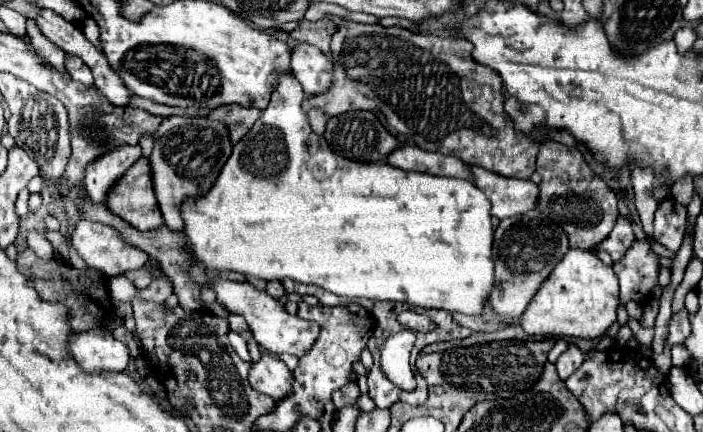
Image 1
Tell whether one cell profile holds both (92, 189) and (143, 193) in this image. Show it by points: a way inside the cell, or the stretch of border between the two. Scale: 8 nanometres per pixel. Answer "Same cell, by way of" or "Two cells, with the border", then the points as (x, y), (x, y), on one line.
Two cells, with the border (105, 204), (109, 188), (113, 187), (115, 180), (118, 180), (119, 176), (122, 176), (123, 172), (126, 172), (127, 168), (130, 168), (131, 165)

